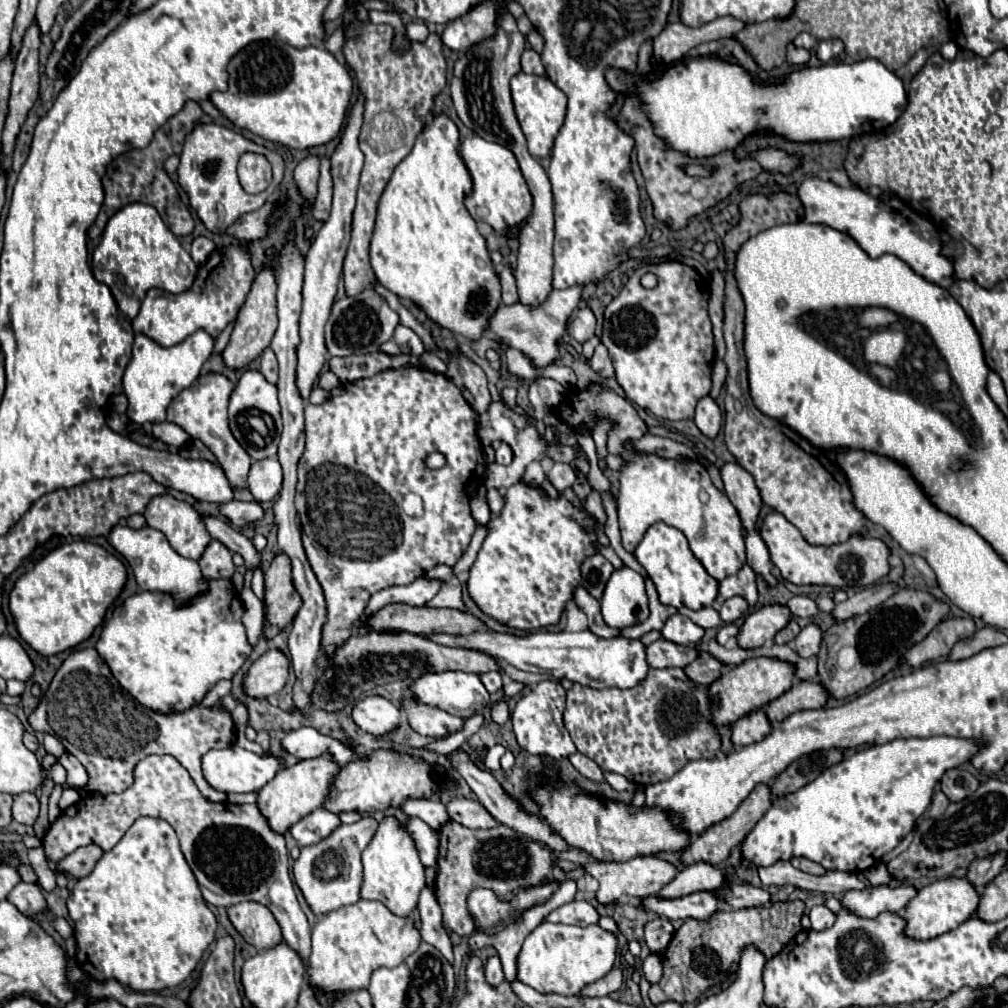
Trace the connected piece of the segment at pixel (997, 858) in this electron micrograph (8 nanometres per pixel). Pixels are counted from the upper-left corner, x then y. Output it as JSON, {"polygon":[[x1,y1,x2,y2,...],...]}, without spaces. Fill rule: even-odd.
{"polygon":[[998,852,998,854,992,854,990,858,980,858,980,860,974,860,968,868,968,874,966,878,974,884,974,886,980,886,984,888,992,878,996,878,1002,868,1006,864,1006,852]]}

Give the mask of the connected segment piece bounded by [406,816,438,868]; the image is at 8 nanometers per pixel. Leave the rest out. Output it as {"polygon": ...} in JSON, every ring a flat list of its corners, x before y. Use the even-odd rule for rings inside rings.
{"polygon":[[414,816,406,820,406,826,414,834,414,842,418,846,422,864,426,868,436,866,436,858,438,858,438,830,430,828,424,820,414,818]]}

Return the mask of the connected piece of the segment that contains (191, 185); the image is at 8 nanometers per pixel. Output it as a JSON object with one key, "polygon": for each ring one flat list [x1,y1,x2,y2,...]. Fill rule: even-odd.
{"polygon":[[198,124,192,132,186,134,186,142,184,142,184,150,180,154,180,166,178,166,178,184,188,194,190,206,196,210,196,214,204,222,204,226,210,232,222,232,232,222,236,222,242,214,256,212,258,208,262,208,264,202,268,200,268,196,280,184,282,174,284,174,284,160,278,152,258,146,252,140,246,140,242,134,238,134,226,126],[250,150,266,156,268,162,272,164,272,172,274,172,270,186,260,194,244,192,244,188,238,182,238,174,236,174,238,158]]}

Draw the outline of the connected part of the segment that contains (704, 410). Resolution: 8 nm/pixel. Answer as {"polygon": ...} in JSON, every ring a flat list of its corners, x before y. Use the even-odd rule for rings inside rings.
{"polygon":[[704,396,704,398,698,402,694,422,696,422,696,426,700,428,700,432,706,434,706,436,710,436,710,438,714,438,714,436,720,432,722,414,720,414,718,404,716,404,710,396]]}

